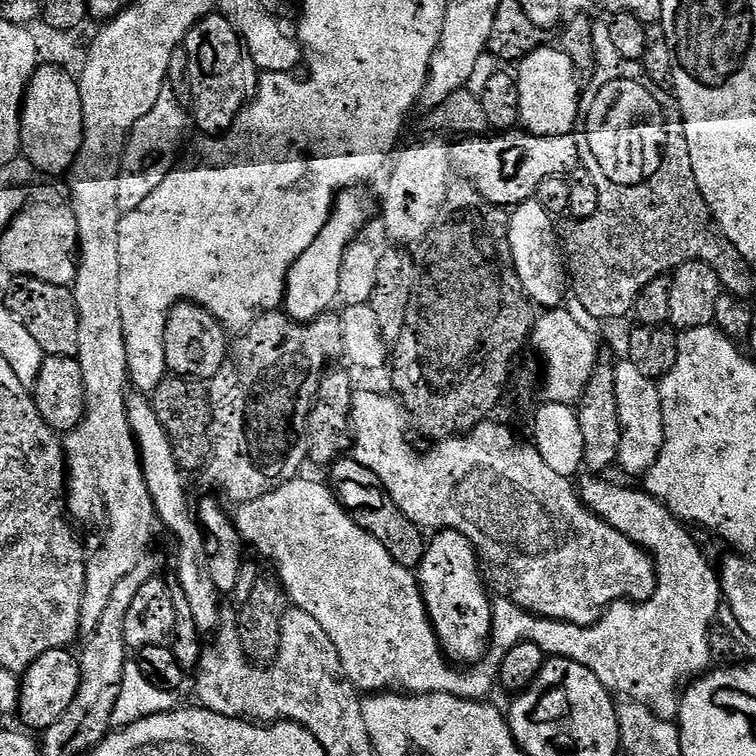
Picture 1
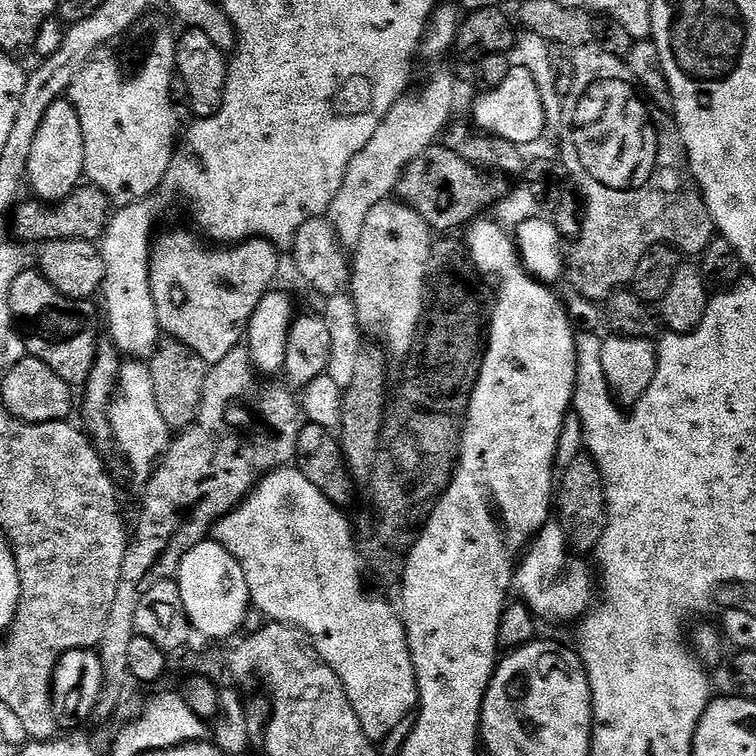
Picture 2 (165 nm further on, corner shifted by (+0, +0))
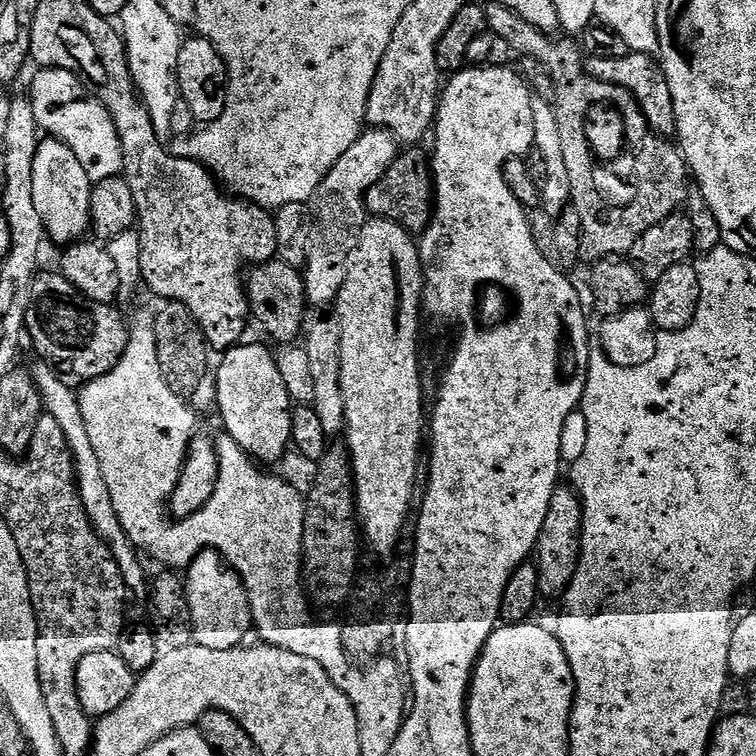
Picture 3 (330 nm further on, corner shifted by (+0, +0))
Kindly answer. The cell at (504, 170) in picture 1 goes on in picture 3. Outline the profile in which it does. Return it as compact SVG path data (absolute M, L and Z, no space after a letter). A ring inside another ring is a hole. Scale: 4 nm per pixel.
M416 146L409 147L397 155L396 161L370 186L365 194L365 206L373 217L389 220L400 224L407 232L423 234L432 221L434 211L434 185L432 183L432 169L427 155L420 153Z

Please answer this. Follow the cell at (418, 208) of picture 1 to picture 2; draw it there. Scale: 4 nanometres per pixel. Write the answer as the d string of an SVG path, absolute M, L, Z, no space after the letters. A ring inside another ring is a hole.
M389 198L366 214L366 226L362 226L362 234L354 245L356 257L350 260L350 297L355 322L389 353L412 351L426 311L424 283L432 260L432 236L433 229L417 212Z

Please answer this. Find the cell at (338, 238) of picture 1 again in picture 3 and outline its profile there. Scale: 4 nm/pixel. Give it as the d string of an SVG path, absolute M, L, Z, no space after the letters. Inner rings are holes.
M241 343L223 353L220 365L215 365L216 397L219 408L219 423L223 431L238 442L243 452L264 466L272 466L284 456L284 451L293 443L292 413L294 403L288 396L286 385L276 365L273 349L260 344Z

